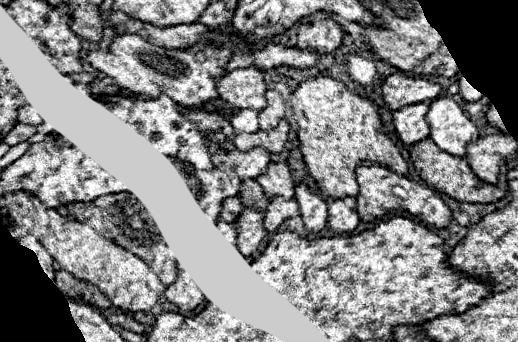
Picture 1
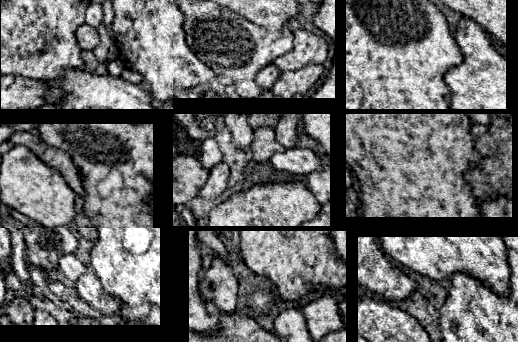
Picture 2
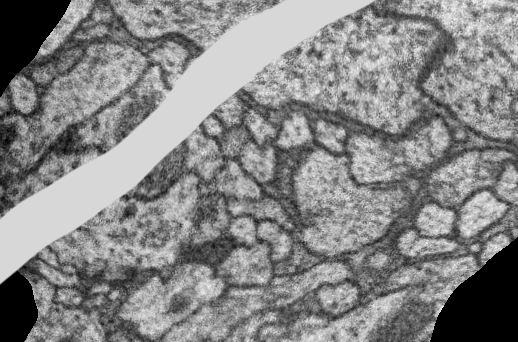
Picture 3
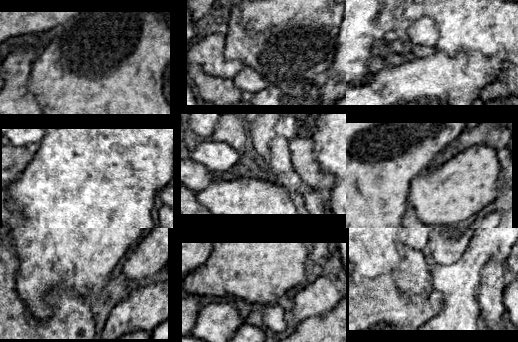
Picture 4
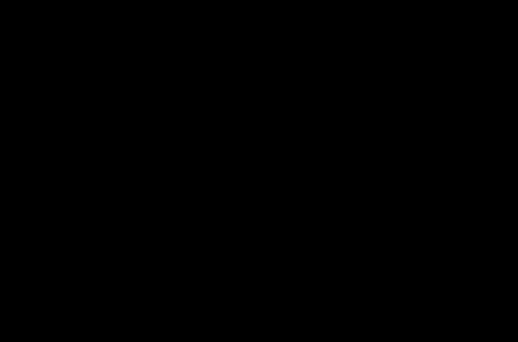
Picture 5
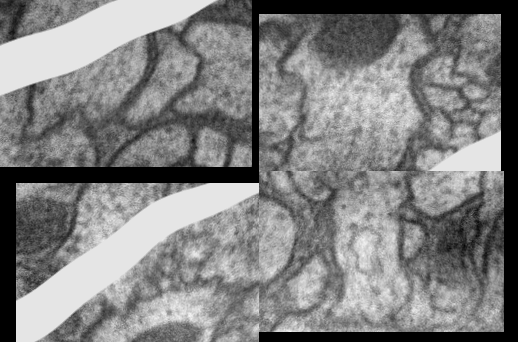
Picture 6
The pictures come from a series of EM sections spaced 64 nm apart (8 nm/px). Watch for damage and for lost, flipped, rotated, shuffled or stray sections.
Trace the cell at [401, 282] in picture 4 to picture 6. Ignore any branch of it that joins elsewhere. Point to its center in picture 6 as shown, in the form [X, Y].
[421, 306]

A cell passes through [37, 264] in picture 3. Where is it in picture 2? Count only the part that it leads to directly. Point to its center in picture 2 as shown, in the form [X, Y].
[93, 13]

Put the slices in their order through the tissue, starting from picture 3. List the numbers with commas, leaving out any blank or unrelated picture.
3, 1, 2, 6, 4

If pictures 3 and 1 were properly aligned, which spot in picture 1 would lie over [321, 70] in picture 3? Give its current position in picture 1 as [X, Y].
[328, 273]

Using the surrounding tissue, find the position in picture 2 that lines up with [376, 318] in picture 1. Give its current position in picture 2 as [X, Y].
[444, 166]

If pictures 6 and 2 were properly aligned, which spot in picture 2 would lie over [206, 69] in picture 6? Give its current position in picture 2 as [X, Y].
[325, 240]

